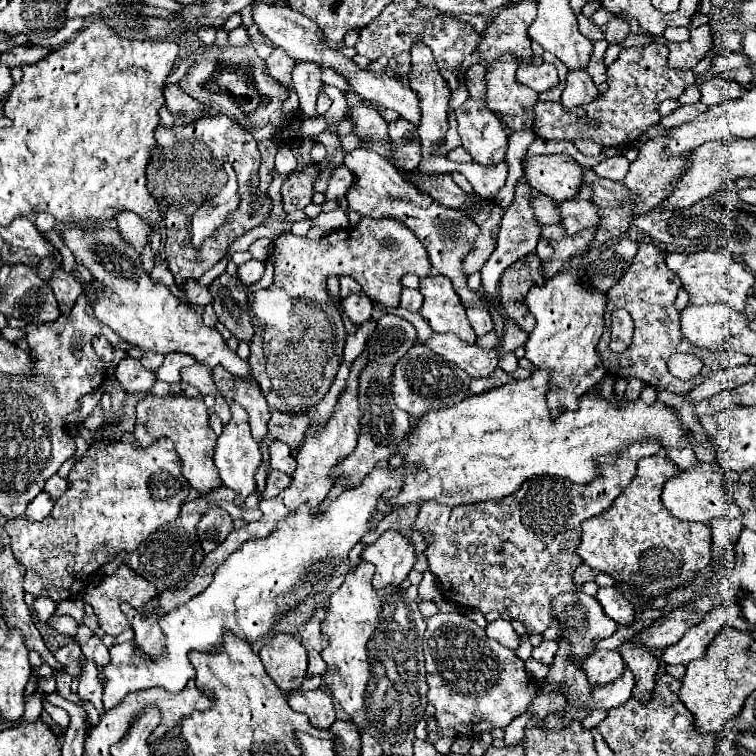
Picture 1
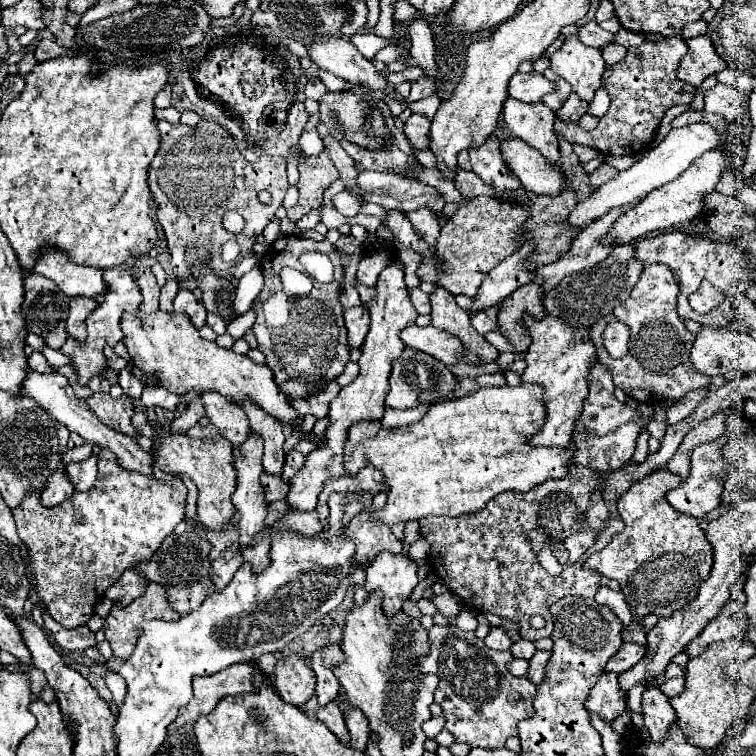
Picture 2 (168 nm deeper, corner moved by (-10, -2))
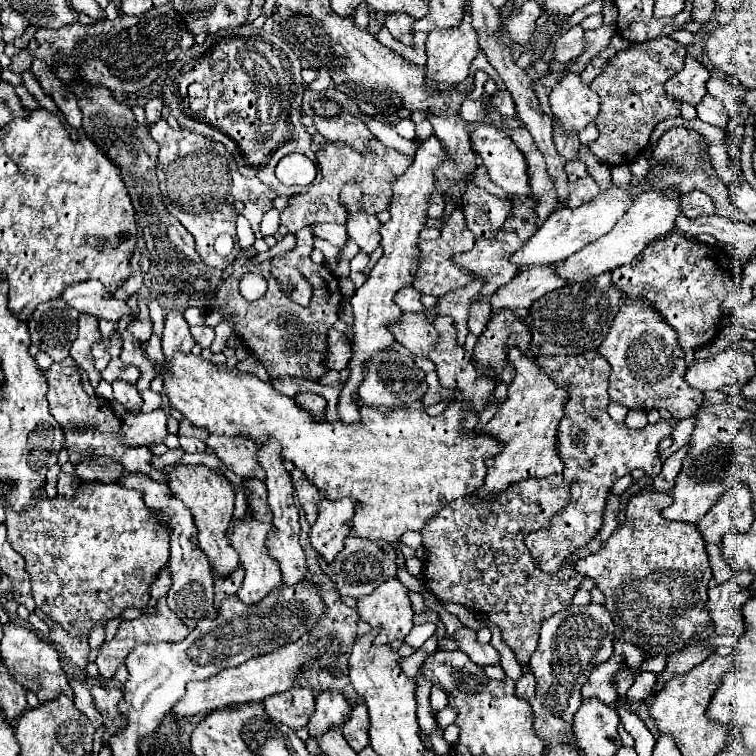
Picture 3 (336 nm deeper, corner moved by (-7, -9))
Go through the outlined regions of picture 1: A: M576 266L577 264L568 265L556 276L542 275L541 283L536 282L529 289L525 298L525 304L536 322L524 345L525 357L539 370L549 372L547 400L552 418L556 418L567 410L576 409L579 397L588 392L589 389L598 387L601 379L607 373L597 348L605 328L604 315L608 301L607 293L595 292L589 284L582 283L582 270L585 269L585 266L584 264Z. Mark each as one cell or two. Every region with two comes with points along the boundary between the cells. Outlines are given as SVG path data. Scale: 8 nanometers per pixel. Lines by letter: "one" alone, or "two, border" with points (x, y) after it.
A: one

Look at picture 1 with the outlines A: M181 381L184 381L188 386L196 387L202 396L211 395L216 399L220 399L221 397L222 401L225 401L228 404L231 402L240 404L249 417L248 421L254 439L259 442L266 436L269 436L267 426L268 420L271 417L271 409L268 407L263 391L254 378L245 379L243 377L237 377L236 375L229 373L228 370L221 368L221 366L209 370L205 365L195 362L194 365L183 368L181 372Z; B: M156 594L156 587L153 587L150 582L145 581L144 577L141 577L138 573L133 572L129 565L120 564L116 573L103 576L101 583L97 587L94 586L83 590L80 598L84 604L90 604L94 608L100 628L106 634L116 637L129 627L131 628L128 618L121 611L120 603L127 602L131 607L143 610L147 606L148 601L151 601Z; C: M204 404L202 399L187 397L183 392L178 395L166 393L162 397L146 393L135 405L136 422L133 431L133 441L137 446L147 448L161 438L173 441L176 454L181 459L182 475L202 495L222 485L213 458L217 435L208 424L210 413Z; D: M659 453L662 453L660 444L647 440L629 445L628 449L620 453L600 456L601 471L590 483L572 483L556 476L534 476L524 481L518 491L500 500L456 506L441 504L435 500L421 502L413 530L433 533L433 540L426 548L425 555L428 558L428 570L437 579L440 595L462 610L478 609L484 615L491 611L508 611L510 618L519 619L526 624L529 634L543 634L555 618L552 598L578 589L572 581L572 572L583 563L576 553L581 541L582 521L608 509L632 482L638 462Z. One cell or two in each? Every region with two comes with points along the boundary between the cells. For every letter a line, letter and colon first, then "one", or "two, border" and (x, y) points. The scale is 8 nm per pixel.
A: two, border (210, 370), (213, 383), (221, 396)
B: one
C: one
D: one

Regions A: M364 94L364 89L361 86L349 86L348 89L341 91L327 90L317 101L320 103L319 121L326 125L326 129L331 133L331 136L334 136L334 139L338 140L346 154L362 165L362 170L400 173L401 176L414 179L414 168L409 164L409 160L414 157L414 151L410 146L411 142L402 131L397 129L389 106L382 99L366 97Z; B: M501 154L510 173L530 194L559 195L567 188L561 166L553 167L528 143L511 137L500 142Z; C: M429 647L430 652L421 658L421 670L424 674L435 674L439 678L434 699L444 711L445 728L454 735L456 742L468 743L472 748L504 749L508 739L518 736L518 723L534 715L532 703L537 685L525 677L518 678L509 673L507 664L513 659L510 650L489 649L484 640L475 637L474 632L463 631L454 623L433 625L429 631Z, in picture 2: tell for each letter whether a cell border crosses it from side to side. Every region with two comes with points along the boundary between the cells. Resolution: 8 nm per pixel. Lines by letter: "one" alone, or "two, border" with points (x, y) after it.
A: one
B: one
C: one

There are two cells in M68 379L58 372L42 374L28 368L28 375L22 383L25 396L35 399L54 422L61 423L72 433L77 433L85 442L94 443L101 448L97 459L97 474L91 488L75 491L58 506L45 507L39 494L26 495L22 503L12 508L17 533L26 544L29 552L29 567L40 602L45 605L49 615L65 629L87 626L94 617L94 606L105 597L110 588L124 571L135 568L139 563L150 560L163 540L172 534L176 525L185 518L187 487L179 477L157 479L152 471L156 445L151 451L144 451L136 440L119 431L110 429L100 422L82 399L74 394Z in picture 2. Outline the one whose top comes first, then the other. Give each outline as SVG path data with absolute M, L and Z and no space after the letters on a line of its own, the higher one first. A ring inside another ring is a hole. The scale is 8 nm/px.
M28 368L28 375L22 383L22 392L25 396L35 399L36 403L46 410L54 422L61 423L72 433L77 433L85 442L88 441L100 448L110 450L116 455L116 459L123 469L155 478L152 465L155 460L156 445L151 448L151 451L144 451L132 437L114 431L114 429L110 429L106 424L100 422L100 419L92 414L85 401L76 397L68 382L68 379L58 372L42 374Z
M101 448L97 455L97 474L91 488L75 491L65 502L53 507L45 507L40 495L31 493L11 509L17 533L29 552L29 567L34 575L40 602L65 629L87 626L95 615L94 606L105 597L105 591L122 577L124 571L150 560L186 515L184 508L188 491L179 477L149 478L142 473L125 470L119 465L116 455L105 448Z

